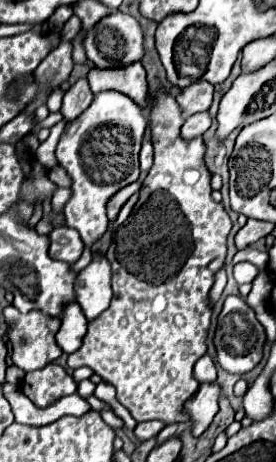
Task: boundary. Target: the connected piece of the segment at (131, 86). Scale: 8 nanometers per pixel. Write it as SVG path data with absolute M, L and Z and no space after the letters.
M133 62L121 68L103 68L103 70L93 66L87 74L87 80L93 94L99 94L103 90L117 90L133 98L141 108L145 108L147 78L141 62Z

